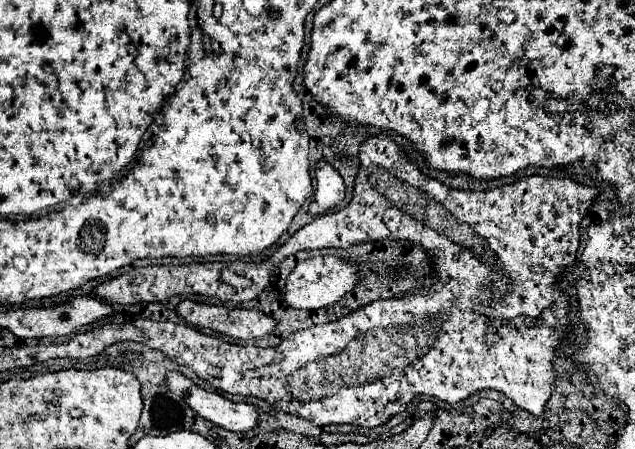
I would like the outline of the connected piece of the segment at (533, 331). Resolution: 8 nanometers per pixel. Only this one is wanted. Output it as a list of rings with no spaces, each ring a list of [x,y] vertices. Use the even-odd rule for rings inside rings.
[[[377,136],[377,138],[371,138],[367,140],[363,146],[361,146],[361,152],[359,152],[359,158],[361,158],[361,168],[359,168],[359,174],[355,178],[355,196],[353,200],[333,212],[333,214],[323,214],[319,218],[315,218],[311,224],[303,226],[301,230],[297,230],[277,252],[273,252],[273,256],[269,256],[267,260],[263,260],[261,264],[255,266],[255,262],[239,262],[239,264],[231,264],[231,268],[225,268],[225,262],[213,262],[213,264],[185,264],[185,266],[145,266],[145,268],[135,268],[123,276],[117,276],[113,280],[107,280],[103,284],[99,284],[95,288],[95,294],[103,296],[107,302],[115,302],[115,304],[139,304],[139,302],[165,302],[169,300],[171,296],[189,296],[189,294],[201,294],[201,296],[215,296],[219,298],[221,302],[247,302],[247,300],[253,300],[257,298],[265,286],[269,284],[269,276],[275,272],[277,264],[291,256],[291,254],[297,254],[299,250],[319,250],[319,248],[343,248],[343,246],[351,246],[351,244],[357,244],[357,242],[379,242],[379,240],[385,240],[385,238],[391,238],[391,240],[411,240],[415,244],[421,244],[425,246],[427,250],[431,250],[429,254],[433,256],[433,262],[437,264],[437,278],[433,278],[433,286],[423,290],[423,294],[415,294],[415,296],[405,296],[405,298],[391,298],[391,300],[379,300],[379,302],[371,302],[347,316],[343,316],[341,320],[337,322],[329,322],[325,326],[313,326],[313,328],[307,328],[301,330],[301,332],[293,332],[291,336],[287,336],[279,346],[275,348],[257,348],[257,346],[237,346],[237,344],[229,344],[221,338],[213,338],[213,336],[205,336],[197,330],[193,330],[191,326],[185,326],[185,324],[161,324],[161,322],[153,322],[153,320],[135,320],[135,322],[127,322],[127,324],[105,324],[101,328],[95,328],[91,332],[83,332],[83,334],[77,334],[75,338],[71,338],[69,342],[63,342],[59,346],[55,344],[37,344],[37,346],[26,346],[19,345],[20,347],[20,366],[24,368],[33,365],[34,362],[45,362],[49,358],[89,358],[89,356],[95,356],[99,354],[105,346],[111,346],[115,342],[121,342],[121,340],[133,340],[133,342],[141,342],[149,348],[155,348],[155,350],[161,350],[163,354],[167,354],[169,358],[173,358],[177,364],[181,366],[187,366],[191,370],[195,370],[201,378],[209,380],[213,386],[219,386],[219,388],[227,388],[229,394],[239,394],[239,396],[255,396],[255,398],[263,398],[265,402],[269,402],[271,406],[279,406],[283,412],[287,414],[295,414],[299,418],[305,418],[305,420],[311,420],[313,424],[317,426],[327,426],[327,424],[355,424],[355,426],[361,426],[365,428],[374,428],[385,424],[394,415],[404,411],[408,406],[409,402],[415,398],[415,396],[435,396],[443,402],[449,402],[449,404],[455,404],[455,402],[461,402],[465,400],[467,396],[475,394],[475,392],[481,392],[481,390],[497,390],[497,392],[503,392],[515,406],[527,410],[531,416],[539,416],[543,414],[543,406],[545,402],[549,400],[551,396],[551,390],[553,390],[553,380],[555,380],[555,370],[553,370],[553,360],[555,360],[555,348],[563,342],[563,336],[565,332],[561,328],[555,328],[557,324],[557,318],[553,311],[553,304],[561,304],[561,294],[559,290],[553,286],[559,278],[559,274],[563,274],[559,266],[573,266],[575,264],[575,252],[579,248],[579,222],[583,220],[583,216],[587,214],[587,210],[591,208],[595,196],[597,196],[597,188],[589,188],[589,186],[581,186],[573,180],[559,180],[559,178],[543,178],[543,176],[527,176],[527,178],[521,178],[517,182],[513,182],[511,186],[499,186],[499,188],[493,188],[493,190],[483,190],[483,192],[471,192],[471,190],[453,190],[453,188],[447,188],[445,184],[425,176],[423,172],[419,172],[419,168],[415,164],[409,162],[409,158],[405,158],[403,150],[387,136]],[[203,352],[215,352],[215,362],[199,362],[197,356],[203,356]],[[211,366],[217,366],[221,368],[221,374],[219,376],[211,376],[209,374],[209,368]],[[243,372],[251,372],[251,390],[235,390],[239,388],[239,380],[241,380],[241,386],[243,384]]]

